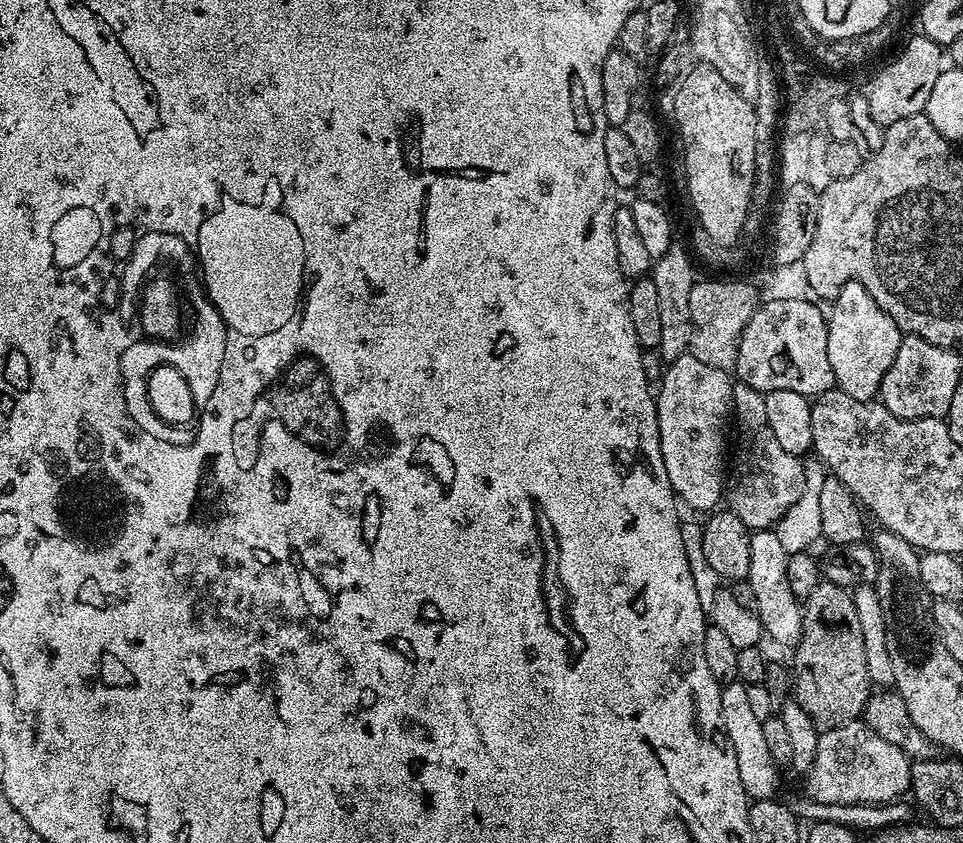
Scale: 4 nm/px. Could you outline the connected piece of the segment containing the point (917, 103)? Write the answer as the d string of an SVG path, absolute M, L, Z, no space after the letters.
M922 34L907 37L906 43L901 47L898 58L892 67L868 84L868 106L874 122L882 126L899 122L901 118L919 116L925 111L930 102L930 94L934 91L934 82L938 82L940 73L946 64L946 52L941 45L926 38Z

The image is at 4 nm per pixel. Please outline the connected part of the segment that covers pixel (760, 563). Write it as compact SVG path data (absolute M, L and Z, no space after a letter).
M756 530L750 535L750 574L748 581L754 586L756 615L760 617L763 635L776 644L795 646L802 638L804 613L801 601L790 590L788 581L788 557L775 531Z

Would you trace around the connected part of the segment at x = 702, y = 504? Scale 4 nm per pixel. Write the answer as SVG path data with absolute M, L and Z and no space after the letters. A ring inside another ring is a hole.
M685 354L677 358L676 361L669 363L667 367L663 369L663 376L658 381L658 387L660 392L655 393L656 397L656 413L658 414L658 434L660 435L660 449L662 450L662 462L666 466L666 474L670 478L670 486L676 491L679 503L681 505L689 504L692 508L697 508L698 511L708 514L717 507L716 504L721 503L724 496L724 486L726 483L726 456L724 460L724 451L729 451L730 440L724 435L729 435L730 432L730 417L733 415L732 410L732 385L734 383L733 377L729 375L725 369L715 368L714 366L706 366L706 362L698 362L698 358L694 358L691 354Z

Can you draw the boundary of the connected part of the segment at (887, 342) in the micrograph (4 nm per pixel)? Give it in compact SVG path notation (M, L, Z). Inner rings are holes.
M852 280L831 301L832 313L827 313L828 337L826 350L830 354L830 370L834 370L836 387L850 394L855 400L876 400L880 394L882 378L886 378L886 370L890 370L890 362L894 362L894 354L898 354L898 346L902 339L900 327L870 298L866 286Z

